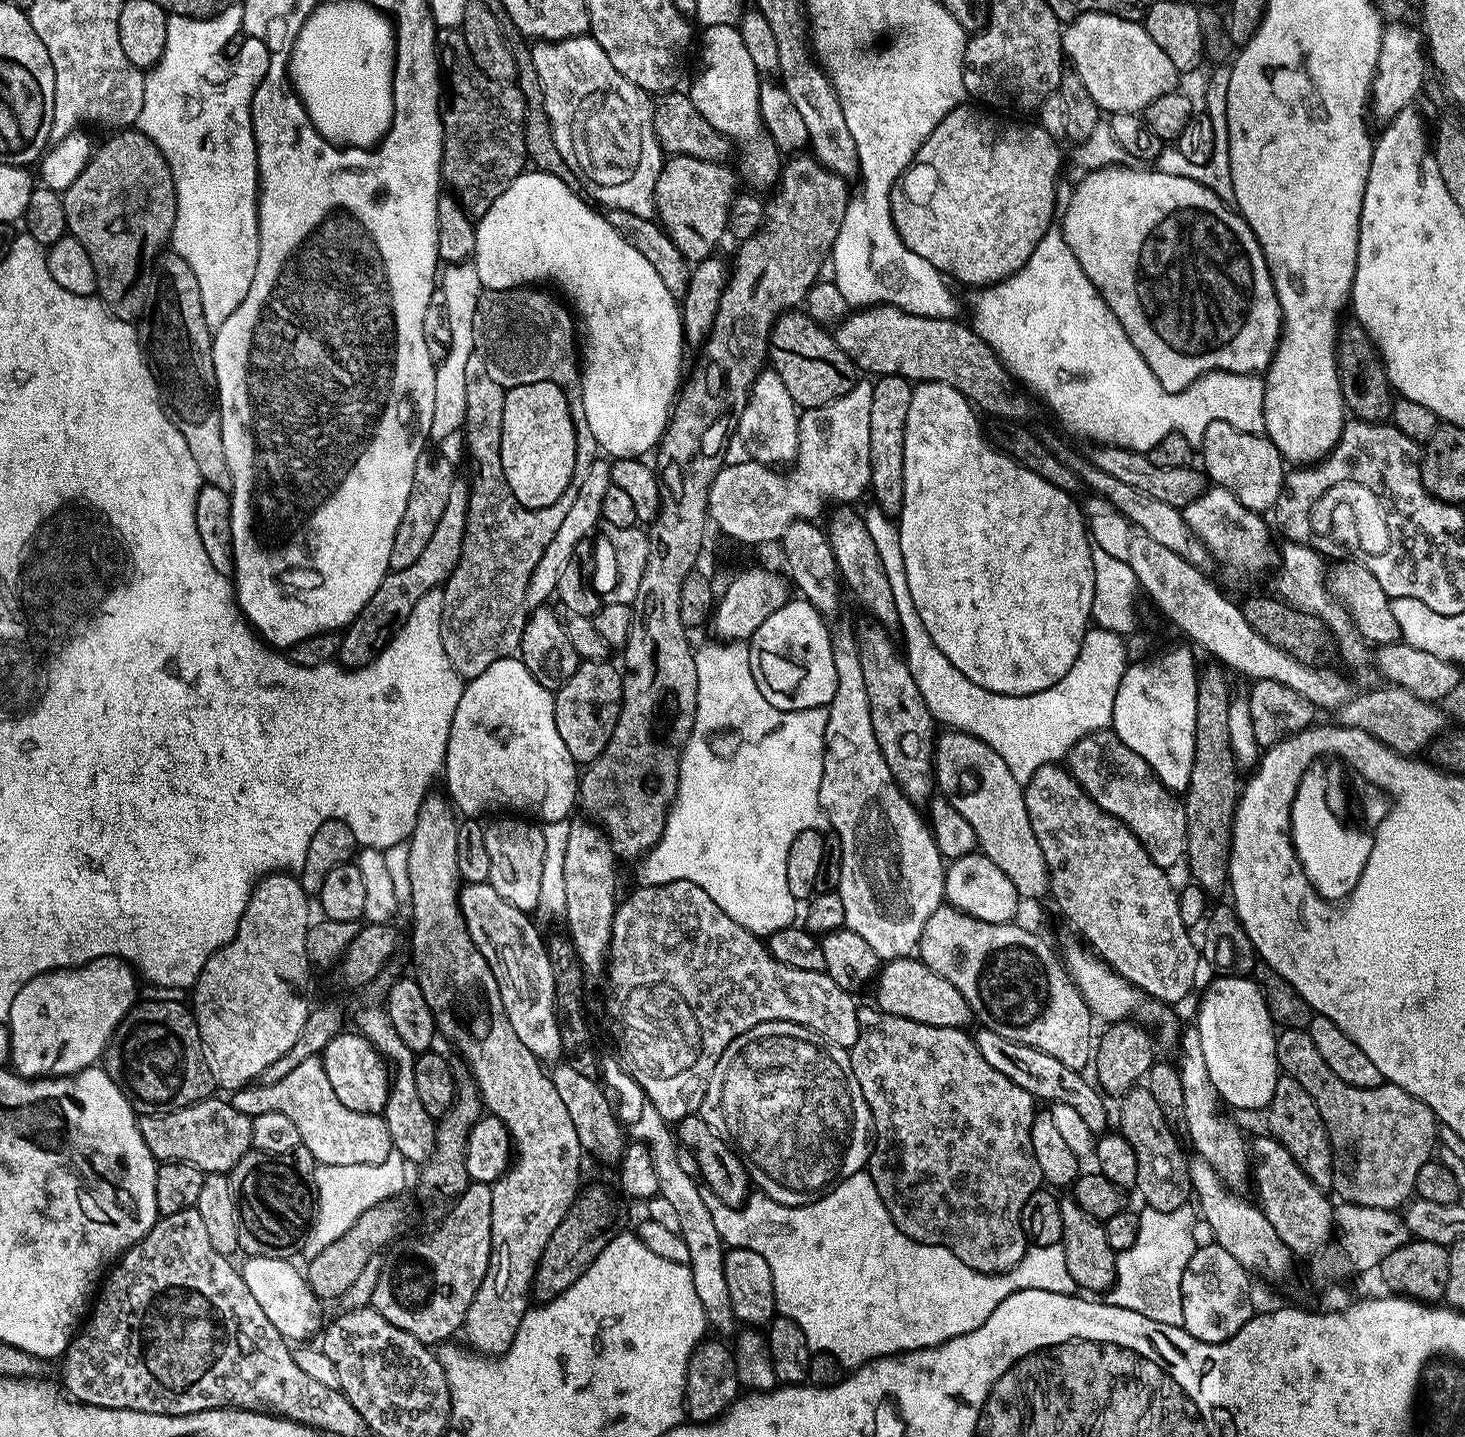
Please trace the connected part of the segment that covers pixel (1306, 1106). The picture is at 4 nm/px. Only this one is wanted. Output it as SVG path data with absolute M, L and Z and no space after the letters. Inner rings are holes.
M1287 1074L1281 1075L1274 1086L1273 1098L1266 1109L1268 1115L1267 1135L1273 1136L1278 1143L1300 1164L1300 1168L1315 1184L1331 1185L1332 1182L1332 1143L1324 1131L1324 1123L1318 1114L1316 1103L1302 1086Z

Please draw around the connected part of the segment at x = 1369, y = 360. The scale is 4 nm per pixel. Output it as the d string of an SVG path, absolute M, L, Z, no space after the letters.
M1355 322L1341 327L1336 341L1336 364L1340 369L1340 393L1344 396L1347 411L1352 412L1360 422L1384 422L1391 417L1394 392L1378 353L1371 340L1364 334L1363 328Z

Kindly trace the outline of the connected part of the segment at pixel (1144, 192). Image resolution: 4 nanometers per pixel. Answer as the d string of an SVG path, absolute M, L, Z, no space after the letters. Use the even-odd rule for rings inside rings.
M1107 166L1088 170L1076 184L1068 205L1064 208L1064 217L1058 220L1058 230L1064 235L1066 246L1078 258L1078 266L1092 279L1095 288L1100 289L1100 296L1110 306L1110 310L1118 318L1130 342L1137 348L1138 354L1149 364L1150 370L1157 376L1158 382L1164 384L1168 392L1176 393L1203 375L1220 369L1226 372L1243 372L1245 374L1260 374L1268 367L1269 359L1276 347L1278 325L1281 323L1276 291L1272 285L1272 276L1268 272L1268 264L1264 260L1264 251L1256 241L1256 235L1250 230L1239 211L1227 208L1225 201L1211 191L1205 183L1200 183L1190 177L1175 176L1163 170L1157 172L1139 172L1136 168L1123 166ZM1154 236L1152 246L1142 246L1142 238Z

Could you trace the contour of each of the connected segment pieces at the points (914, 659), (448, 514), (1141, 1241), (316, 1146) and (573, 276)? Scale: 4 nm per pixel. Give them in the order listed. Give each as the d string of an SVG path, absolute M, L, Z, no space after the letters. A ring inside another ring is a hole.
M877 506L863 509L862 515L866 530L870 530L870 538L874 538L878 558L882 558L890 591L894 594L904 661L933 721L940 723L941 720L949 729L969 732L986 742L986 746L993 748L1006 762L1022 786L1043 764L1063 761L1072 751L1073 744L1083 736L1111 729L1114 694L1130 663L1124 649L1125 637L1105 628L1089 627L1070 670L1054 686L1030 695L1002 695L986 690L970 682L970 678L966 678L966 674L962 674L962 670L958 670L958 666L954 666L954 662L934 646L930 634L926 634L926 626L922 626L914 600L910 598L910 588L906 586L906 564L902 562L897 521Z
M453 479L450 486L450 498L446 502L446 510L442 510L442 518L438 526L434 526L434 534L430 534L430 542L426 542L422 554L411 566L394 568L384 577L383 582L374 590L370 602L361 610L359 616L343 629L339 637L338 660L345 669L365 668L376 655L391 642L403 620L409 616L418 598L425 593L439 589L447 580L448 574L460 560L462 538L468 521L469 481Z
M1188 1204L1174 1211L1154 1210L1147 1206L1141 1209L1137 1213L1138 1235L1134 1245L1116 1255L1116 1278L1107 1293L1107 1303L1134 1310L1163 1325L1183 1327L1181 1280L1186 1264L1196 1248L1195 1242L1192 1244L1195 1211Z
M319 1055L299 1062L281 1081L273 1085L249 1086L239 1089L230 1096L232 1107L242 1114L254 1117L267 1112L281 1112L298 1126L303 1151L313 1156L316 1164L334 1166L362 1166L377 1164L393 1151L383 1115L370 1112L351 1112L334 1098L330 1080L326 1078L323 1059Z
M525 170L511 180L494 198L493 204L488 210L475 221L476 225L476 245L472 251L470 260L476 265L478 278L484 290L506 291L517 286L544 286L549 280L556 288L561 288L566 295L572 299L571 311L574 313L575 323L578 325L579 355L582 357L582 367L580 368L580 390L578 401L580 408L584 411L584 424L588 427L590 435L596 439L596 444L600 448L605 448L609 452L607 455L612 458L631 460L633 458L644 458L657 447L660 435L664 432L665 425L668 424L670 409L678 395L678 385L681 383L680 359L684 356L686 341L684 339L684 325L682 323L682 308L672 297L673 289L666 283L665 277L650 266L650 262L639 252L636 247L625 238L624 233L613 226L611 219L607 215L599 216L590 205L580 197L575 191L568 188L566 183L559 181L554 174L539 170Z

